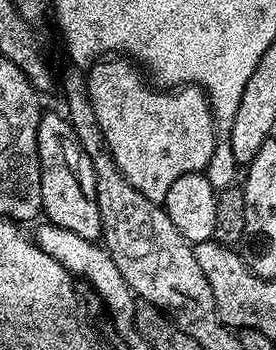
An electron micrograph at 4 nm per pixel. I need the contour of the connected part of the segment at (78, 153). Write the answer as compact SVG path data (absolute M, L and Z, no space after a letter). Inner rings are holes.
M42 111L39 130L37 131L37 149L41 163L41 210L44 219L55 226L63 226L67 230L79 234L79 238L100 241L101 219L99 218L99 202L97 201L96 170L91 166L91 158L87 158L83 146L79 146L79 138L64 115L57 112Z

